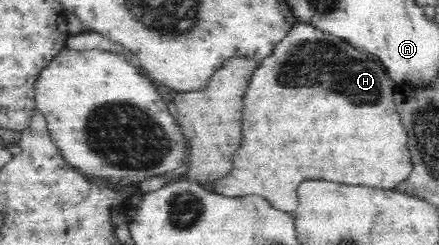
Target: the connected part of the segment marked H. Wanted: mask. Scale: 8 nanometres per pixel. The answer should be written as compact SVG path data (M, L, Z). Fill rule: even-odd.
M297 22L291 29L290 32L280 41L280 44L278 46L274 47L274 50L272 51L272 56L268 56L268 58L264 58L264 62L260 64L260 68L254 72L254 76L252 76L252 80L250 80L250 86L248 86L248 90L246 90L246 94L244 94L244 108L242 108L242 142L240 142L240 148L234 152L234 156L232 156L232 172L230 174L226 174L224 178L218 178L218 180L214 180L214 182L211 182L211 184L208 184L207 187L214 193L222 194L222 196L244 196L244 194L253 194L253 195L260 195L264 198L268 199L268 202L277 209L280 209L284 212L289 212L292 214L292 210L296 210L296 207L298 206L298 195L296 194L296 188L298 188L298 184L300 182L304 182L304 180L332 180L332 182L344 182L344 184L368 184L368 186L380 186L380 188L388 188L392 189L396 186L396 184L400 184L402 180L406 180L408 176L410 176L410 173L412 172L412 156L410 155L410 152L408 152L408 146L407 144L407 132L406 129L404 129L404 126L401 122L401 117L396 112L396 108L394 108L394 104L392 101L392 96L394 94L395 89L395 82L392 80L392 77L388 75L386 70L384 70L384 66L378 62L378 58L376 56L368 56L368 54L362 54L362 50L358 50L358 48L354 48L352 44L348 44L348 42L344 42L344 40L340 40L340 38L336 38L336 36L332 36L331 34L328 34L327 32L324 32L322 30L318 30L318 27L315 27L314 25L311 25L310 23L302 23ZM334 96L344 96L344 100L346 100L346 104L348 106L352 106L350 110L348 110L348 114L346 114L346 120L344 120L344 116L342 118L330 118L330 116L336 116L334 114L334 110L338 110L338 114L344 114L344 108L342 108L342 104L334 104L332 106L332 100L334 100ZM334 154L334 162L336 162L336 174L320 174L318 170L298 170L298 168L314 168L314 164L318 164L318 166L324 166L324 162L330 158Z

